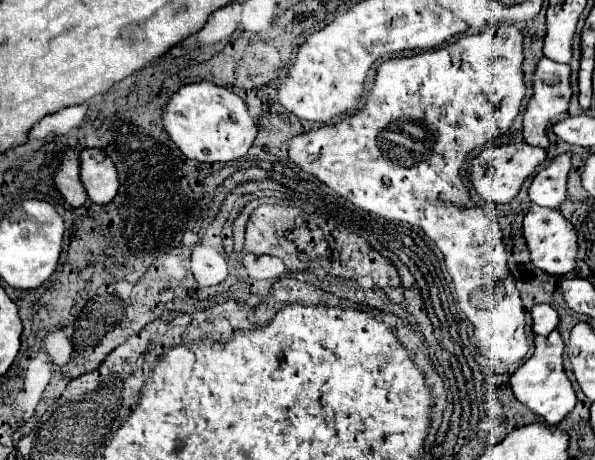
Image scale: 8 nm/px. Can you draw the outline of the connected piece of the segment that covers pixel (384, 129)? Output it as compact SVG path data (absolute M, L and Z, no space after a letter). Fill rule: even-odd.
M496 25L484 33L460 37L444 49L386 61L378 67L374 87L368 91L362 111L336 125L298 135L288 143L290 159L306 173L316 175L338 195L374 215L410 223L436 243L446 257L446 269L454 281L458 305L472 321L474 335L480 345L502 363L518 363L526 357L526 315L516 281L508 269L500 225L490 219L482 207L472 203L470 193L460 179L460 167L474 149L482 149L486 143L502 137L520 113L526 95L522 45L524 37L514 25Z

